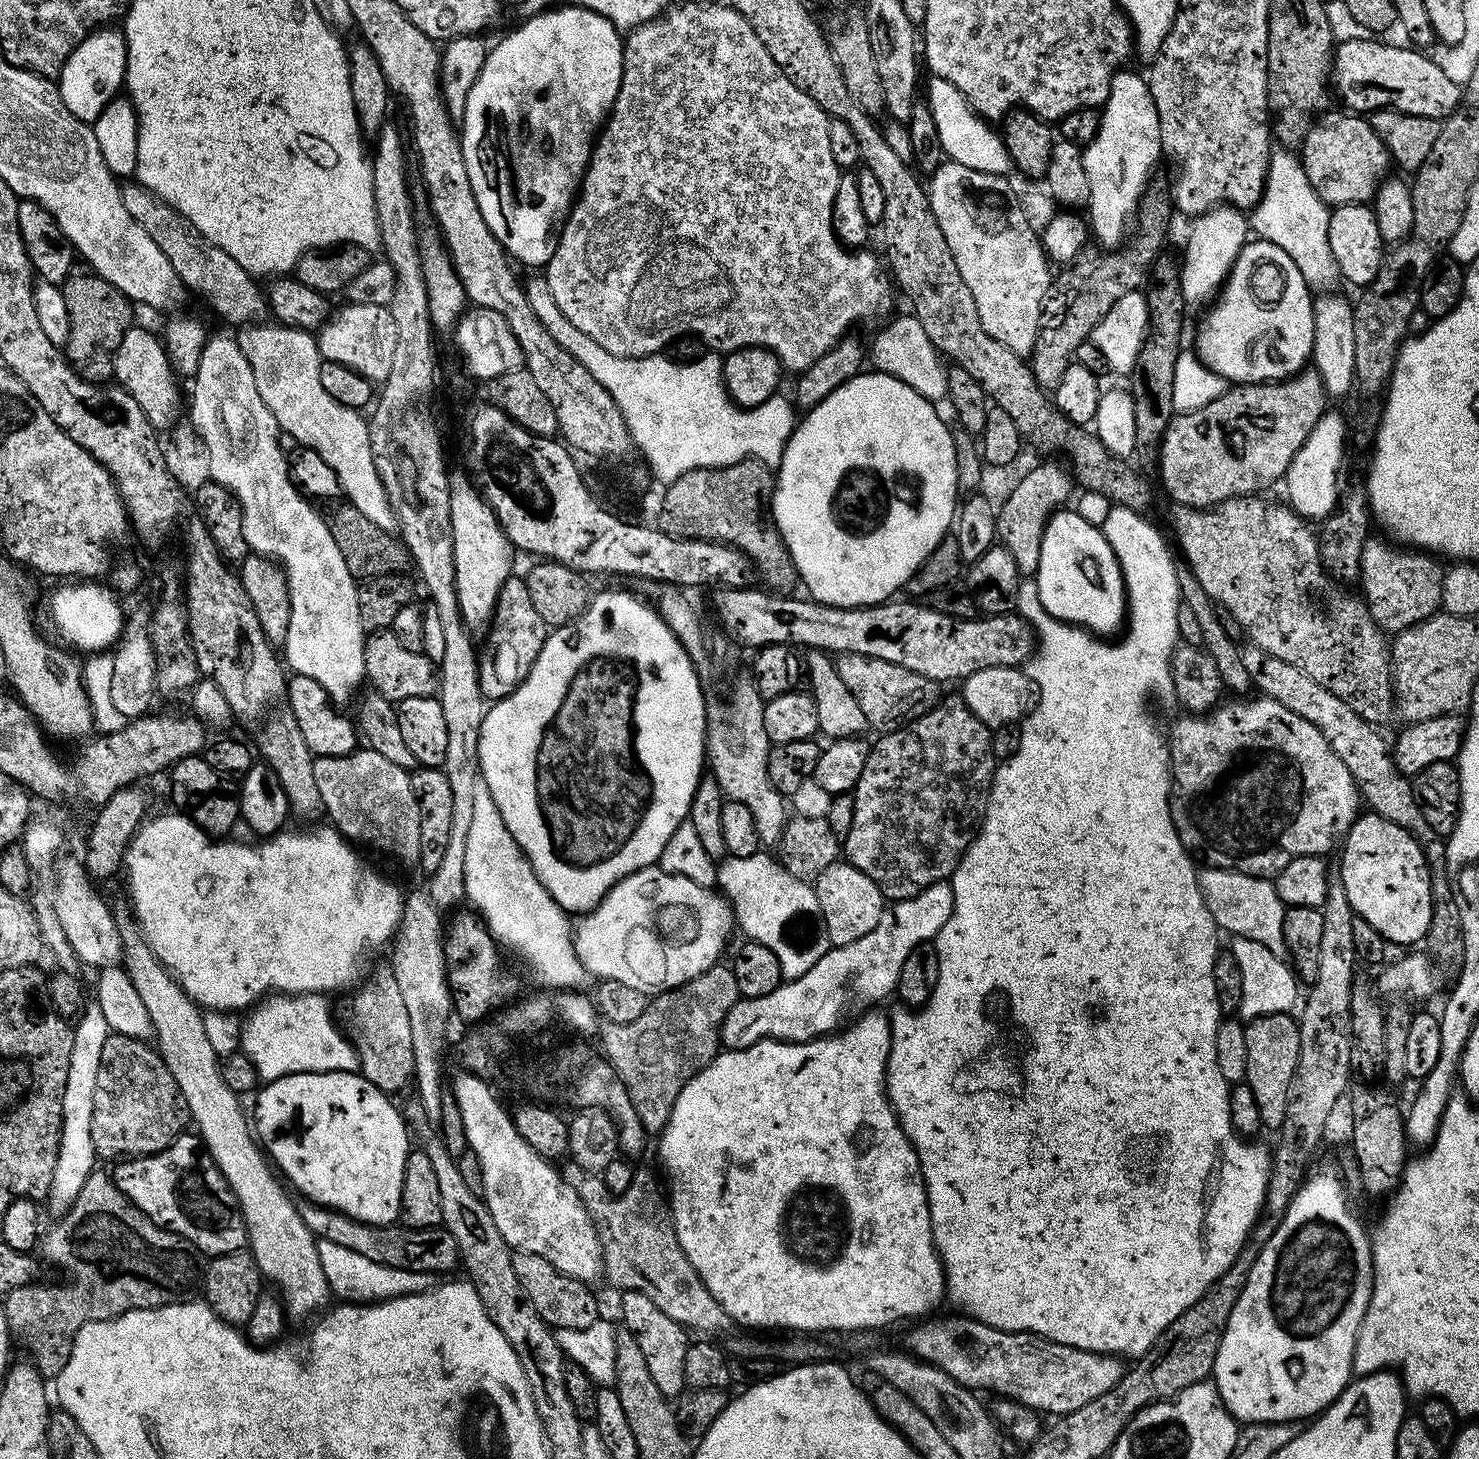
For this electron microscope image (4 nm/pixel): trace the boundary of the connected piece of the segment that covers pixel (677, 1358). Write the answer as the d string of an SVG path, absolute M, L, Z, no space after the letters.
M625 1291L620 1300L620 1316L623 1327L634 1334L639 1348L642 1349L643 1356L646 1357L646 1367L650 1369L650 1375L654 1377L654 1382L658 1385L658 1390L662 1390L664 1395L675 1398L685 1391L686 1385L686 1350L690 1343L689 1333L684 1325L674 1322L670 1314L662 1314L650 1298L641 1292Z

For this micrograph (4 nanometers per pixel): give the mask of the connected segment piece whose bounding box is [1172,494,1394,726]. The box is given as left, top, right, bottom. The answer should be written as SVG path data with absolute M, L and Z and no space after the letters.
M1259 495L1235 496L1229 500L1223 500L1222 503L1216 504L1213 508L1188 508L1185 504L1176 504L1172 512L1172 532L1176 535L1176 544L1180 547L1183 563L1194 570L1194 578L1198 578L1202 590L1210 594L1210 598L1216 605L1226 607L1233 614L1233 618L1241 626L1243 635L1251 643L1257 644L1266 654L1274 654L1274 658L1282 658L1282 662L1290 662L1290 666L1298 666L1302 674L1314 678L1330 694L1338 694L1342 702L1346 702L1354 711L1358 713L1363 720L1380 726L1383 720L1388 720L1394 716L1394 697L1392 695L1392 658L1390 655L1389 637L1376 626L1374 618L1370 614L1368 605L1364 603L1359 595L1351 596L1350 593L1340 593L1335 583L1330 579L1324 567L1320 565L1320 541L1313 525L1297 512L1292 511L1287 503L1284 504L1267 504L1266 501L1260 500Z

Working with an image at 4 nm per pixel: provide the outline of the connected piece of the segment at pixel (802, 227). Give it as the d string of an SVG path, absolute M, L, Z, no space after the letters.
M724 3L725 5L679 4L661 12L653 20L647 20L644 24L631 29L623 37L624 61L622 62L620 89L612 103L611 113L594 141L592 156L588 159L588 169L584 172L578 195L575 197L563 228L560 229L554 254L546 265L550 294L554 294L554 302L558 302L558 310L562 310L562 314L566 314L566 318L570 318L570 322L574 326L578 326L578 330L582 330L582 334L594 338L594 342L598 342L598 346L602 346L602 350L615 356L660 354L665 351L664 347L671 340L676 340L679 336L697 336L708 347L705 349L716 354L727 354L739 348L769 348L779 358L781 369L788 371L789 368L792 374L799 374L805 372L814 362L818 362L818 358L822 358L822 354L829 352L840 341L841 336L849 335L851 328L848 327L851 324L856 324L859 320L866 319L871 312L886 307L892 300L893 285L882 267L881 257L879 260L874 253L868 252L869 250L853 250L841 244L832 229L832 203L834 202L834 193L838 191L842 169L834 162L834 153L830 151L830 126L828 125L830 118L828 115L818 106L818 102L814 102L814 98L810 98L802 90L798 90L798 86L794 86L794 82L790 82L790 78L786 78L786 74L780 69L778 62L774 62L774 58L770 58L766 46L762 46L762 42L758 42L758 34L754 34L754 30L750 30L750 22L746 22L746 18L742 18L742 14L738 14L735 8L727 3Z

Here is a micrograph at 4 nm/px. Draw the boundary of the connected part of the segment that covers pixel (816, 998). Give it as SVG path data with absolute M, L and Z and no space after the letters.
M941 882L938 884L932 884L926 890L922 890L914 898L909 900L898 900L889 903L887 907L883 909L881 914L881 920L878 922L874 930L871 930L865 937L858 938L856 942L852 942L850 945L844 945L841 947L829 947L826 954L822 954L822 958L818 958L818 962L814 962L814 966L810 966L810 970L806 970L806 974L802 974L797 980L790 980L787 982L781 982L777 988L770 990L770 994L762 994L758 998L750 998L745 1000L743 998L736 1001L736 1005L730 1010L730 1014L726 1014L724 1024L720 1027L720 1042L725 1049L735 1050L737 1048L748 1048L752 1044L758 1044L762 1040L778 1040L781 1042L791 1042L793 1044L803 1044L806 1040L811 1040L817 1034L828 1034L833 1031L832 1023L836 1020L836 1007L840 1004L840 999L844 996L844 987L848 983L857 984L862 991L868 996L888 996L893 995L896 992L896 983L900 977L900 971L902 970L902 962L906 962L906 958L911 952L918 947L927 945L929 942L935 941L936 935L942 930L942 926L946 926L946 922L950 918L952 913L952 886L951 883Z

